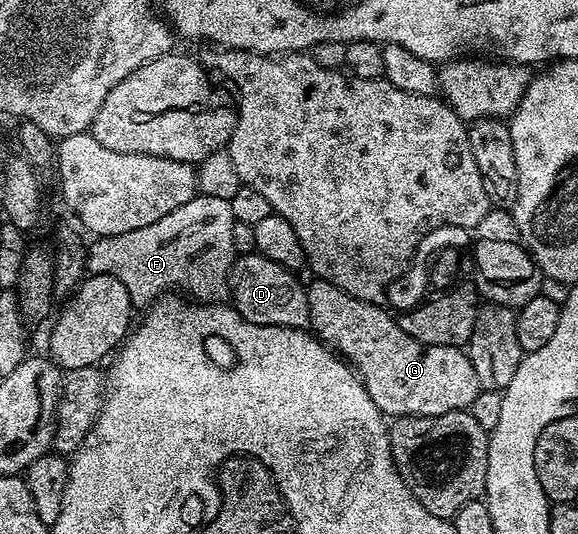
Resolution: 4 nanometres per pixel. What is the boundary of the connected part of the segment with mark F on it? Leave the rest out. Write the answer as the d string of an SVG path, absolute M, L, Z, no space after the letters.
M199 193L189 203L177 207L177 210L171 211L169 215L148 227L137 228L125 235L96 238L87 249L87 269L90 274L107 274L121 280L129 292L132 306L137 309L150 306L163 294L173 290L187 291L189 293L186 294L201 303L221 303L230 294L229 274L237 257L233 247L235 223L230 201L210 193Z

